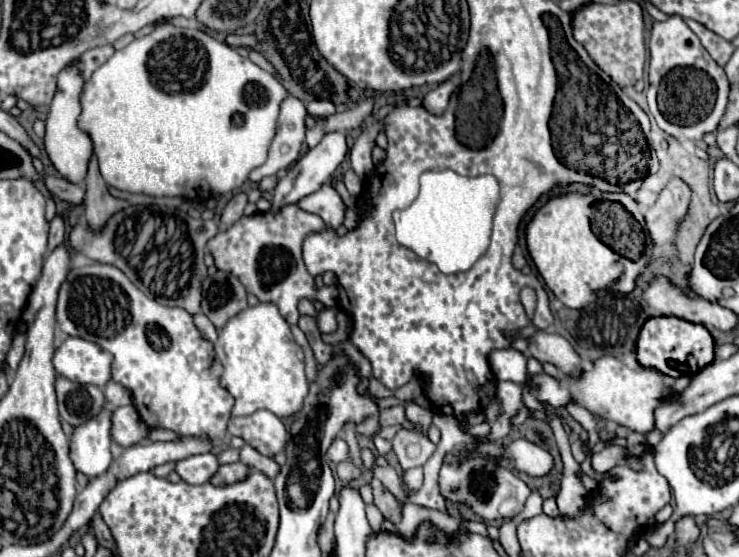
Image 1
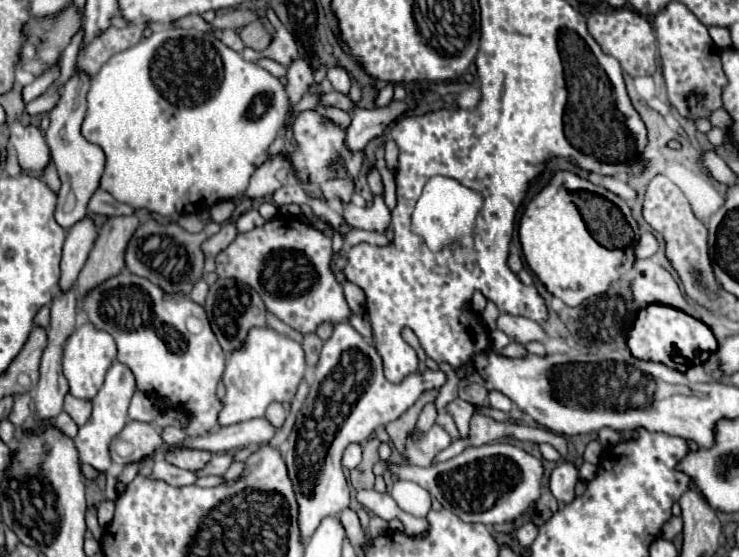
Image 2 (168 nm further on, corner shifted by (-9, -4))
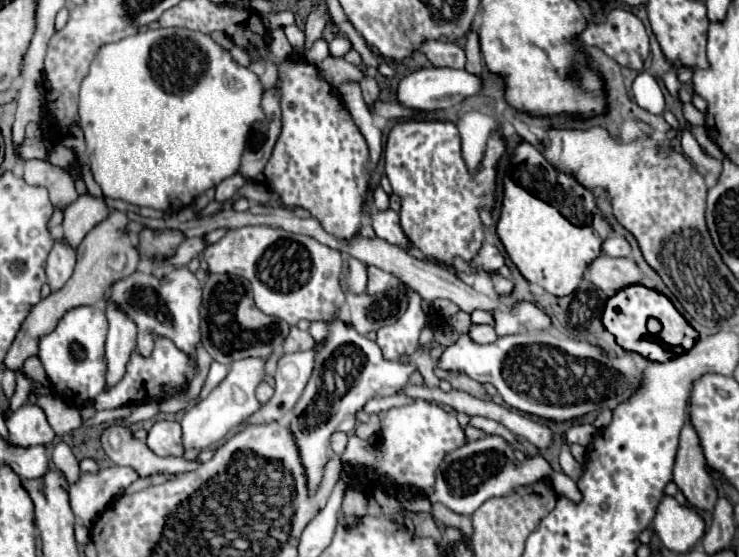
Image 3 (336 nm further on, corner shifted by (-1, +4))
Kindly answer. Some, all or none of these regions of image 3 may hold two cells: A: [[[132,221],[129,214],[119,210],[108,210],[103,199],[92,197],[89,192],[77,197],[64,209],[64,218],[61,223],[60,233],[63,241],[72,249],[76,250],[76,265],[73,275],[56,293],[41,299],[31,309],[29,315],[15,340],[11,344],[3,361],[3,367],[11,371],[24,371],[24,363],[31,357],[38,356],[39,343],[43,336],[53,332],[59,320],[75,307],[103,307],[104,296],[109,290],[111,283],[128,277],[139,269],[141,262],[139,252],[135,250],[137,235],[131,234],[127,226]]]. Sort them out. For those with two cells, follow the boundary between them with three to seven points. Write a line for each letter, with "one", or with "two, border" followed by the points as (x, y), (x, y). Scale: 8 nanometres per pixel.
A: two, border (110, 210), (107, 216), (80, 241), (76, 249)

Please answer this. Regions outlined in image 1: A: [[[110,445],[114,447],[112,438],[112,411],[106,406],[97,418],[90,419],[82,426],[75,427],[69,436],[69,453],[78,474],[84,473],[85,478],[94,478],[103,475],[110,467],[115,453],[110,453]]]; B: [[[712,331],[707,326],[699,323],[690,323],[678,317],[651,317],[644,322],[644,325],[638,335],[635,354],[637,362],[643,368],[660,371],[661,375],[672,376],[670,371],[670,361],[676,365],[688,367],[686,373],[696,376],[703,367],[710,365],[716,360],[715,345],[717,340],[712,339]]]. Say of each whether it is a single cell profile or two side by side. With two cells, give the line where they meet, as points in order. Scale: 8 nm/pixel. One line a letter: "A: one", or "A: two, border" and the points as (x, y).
A: one
B: one

